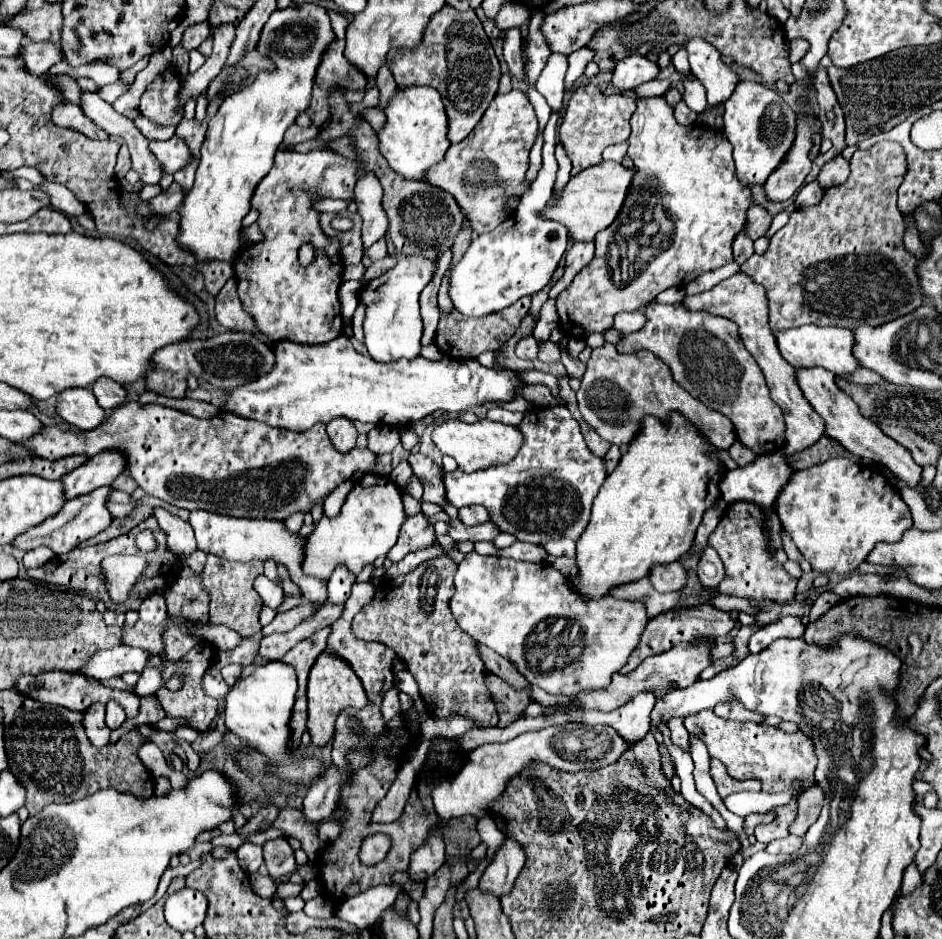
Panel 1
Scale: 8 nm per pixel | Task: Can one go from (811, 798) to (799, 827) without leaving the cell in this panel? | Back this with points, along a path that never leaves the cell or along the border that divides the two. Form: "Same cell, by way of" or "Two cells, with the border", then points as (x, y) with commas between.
Same cell, by way of (803, 813)

